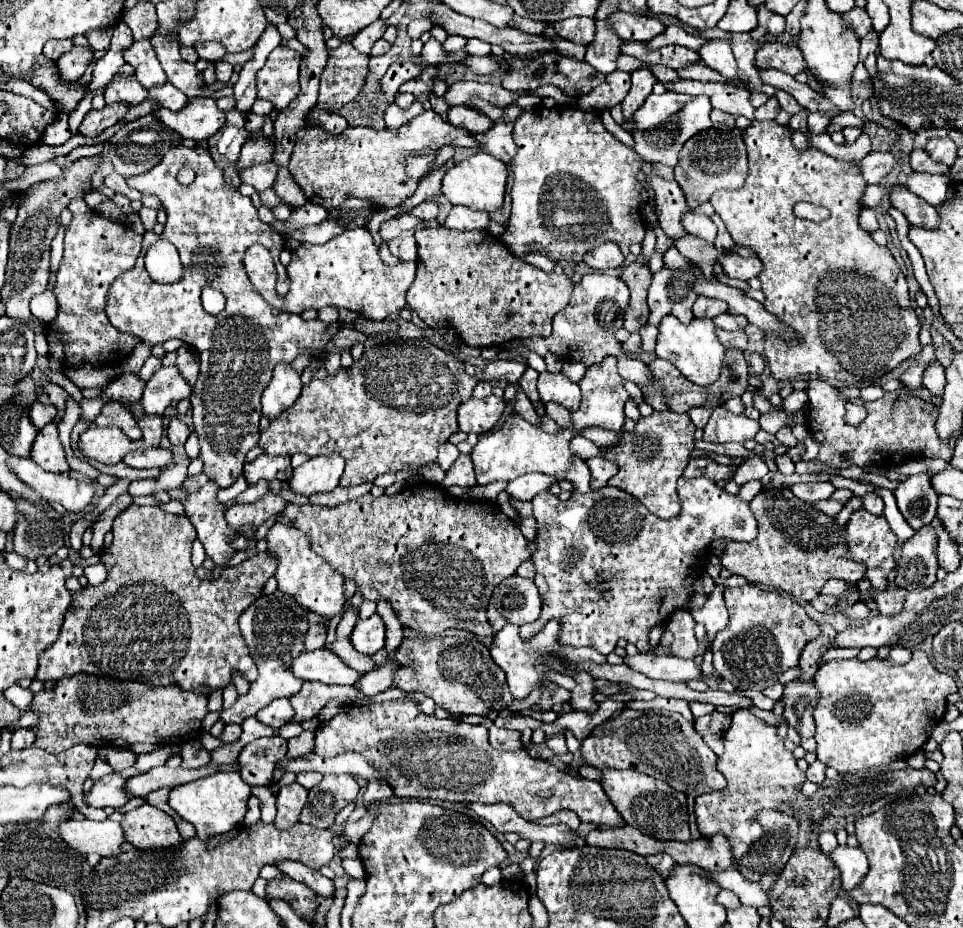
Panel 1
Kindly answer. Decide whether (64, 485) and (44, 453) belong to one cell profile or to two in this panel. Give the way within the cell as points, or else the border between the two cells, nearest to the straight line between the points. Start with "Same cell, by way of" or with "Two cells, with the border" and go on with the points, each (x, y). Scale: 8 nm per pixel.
Two cells, with the border (30, 457), (31, 460), (33, 460), (33, 462), (36, 462), (41, 468), (43, 468), (43, 470), (48, 470), (49, 472), (54, 473), (69, 473)

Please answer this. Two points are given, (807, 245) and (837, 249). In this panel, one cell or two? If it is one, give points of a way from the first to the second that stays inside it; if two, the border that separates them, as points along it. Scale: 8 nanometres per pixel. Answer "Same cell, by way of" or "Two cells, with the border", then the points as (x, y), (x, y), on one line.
Same cell, by way of (822, 249)

